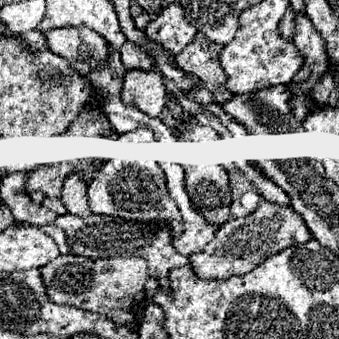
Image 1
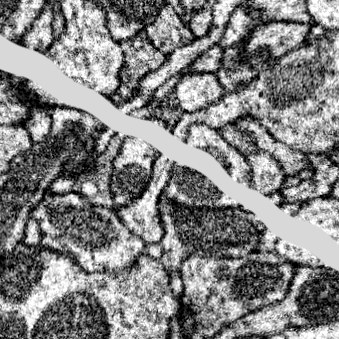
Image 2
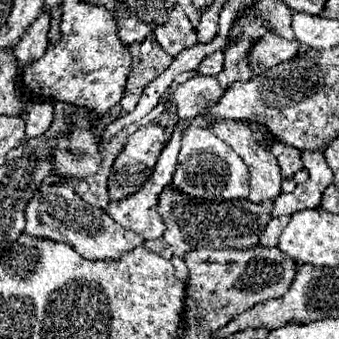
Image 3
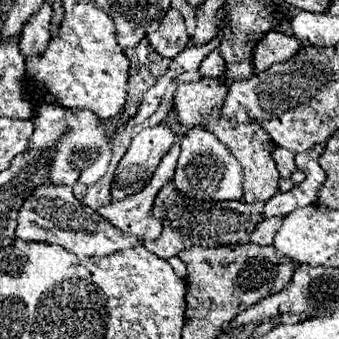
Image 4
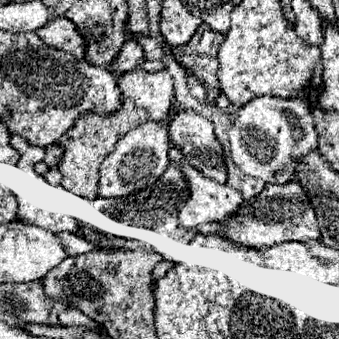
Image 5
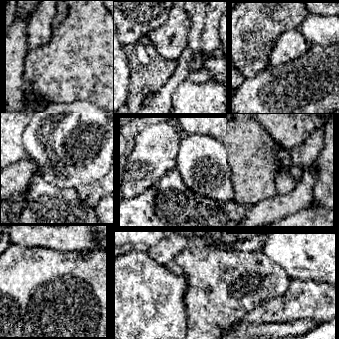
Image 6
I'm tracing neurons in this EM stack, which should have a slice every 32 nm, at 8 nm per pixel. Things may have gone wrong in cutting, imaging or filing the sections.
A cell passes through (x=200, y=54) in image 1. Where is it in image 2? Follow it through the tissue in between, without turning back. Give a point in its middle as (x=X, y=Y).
(x=142, y=58)

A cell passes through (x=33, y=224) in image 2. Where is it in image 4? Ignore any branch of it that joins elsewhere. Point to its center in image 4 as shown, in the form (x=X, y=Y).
(x=51, y=215)

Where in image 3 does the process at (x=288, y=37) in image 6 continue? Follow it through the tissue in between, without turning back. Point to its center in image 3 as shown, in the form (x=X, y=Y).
(x=270, y=50)

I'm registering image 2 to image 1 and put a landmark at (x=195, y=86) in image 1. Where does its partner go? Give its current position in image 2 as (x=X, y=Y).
(x=146, y=83)

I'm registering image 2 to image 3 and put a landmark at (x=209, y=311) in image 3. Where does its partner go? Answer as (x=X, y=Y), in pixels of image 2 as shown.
(x=203, y=321)

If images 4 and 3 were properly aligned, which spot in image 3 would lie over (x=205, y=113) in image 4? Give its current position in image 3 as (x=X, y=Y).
(x=202, y=109)

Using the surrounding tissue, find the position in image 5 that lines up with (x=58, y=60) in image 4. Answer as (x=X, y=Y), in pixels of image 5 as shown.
(x=287, y=53)

